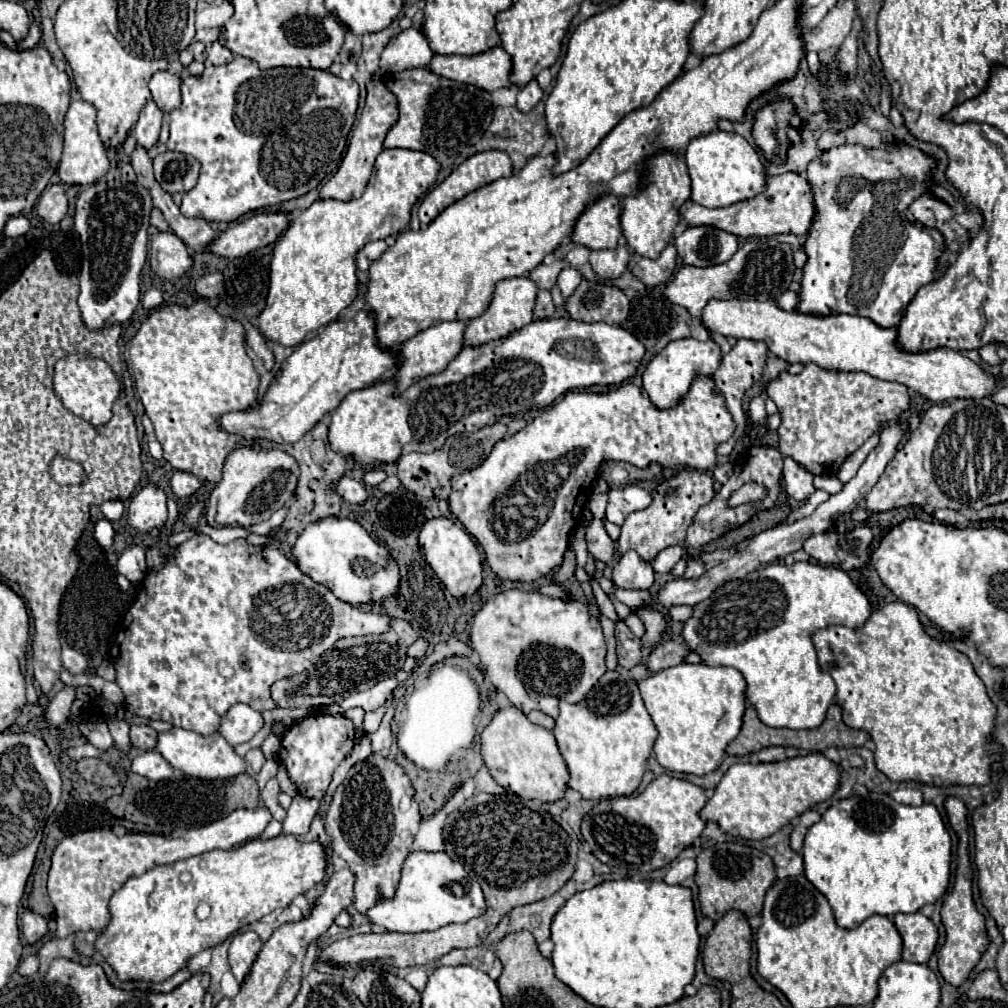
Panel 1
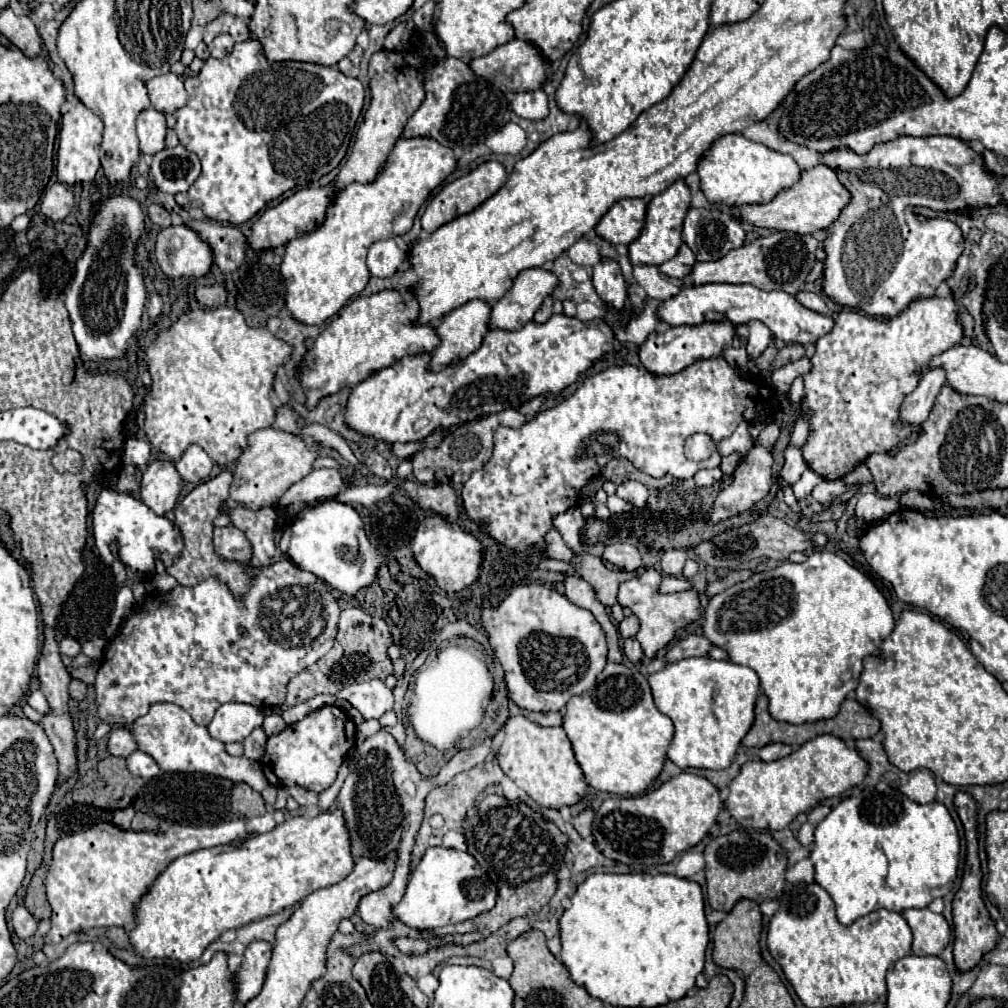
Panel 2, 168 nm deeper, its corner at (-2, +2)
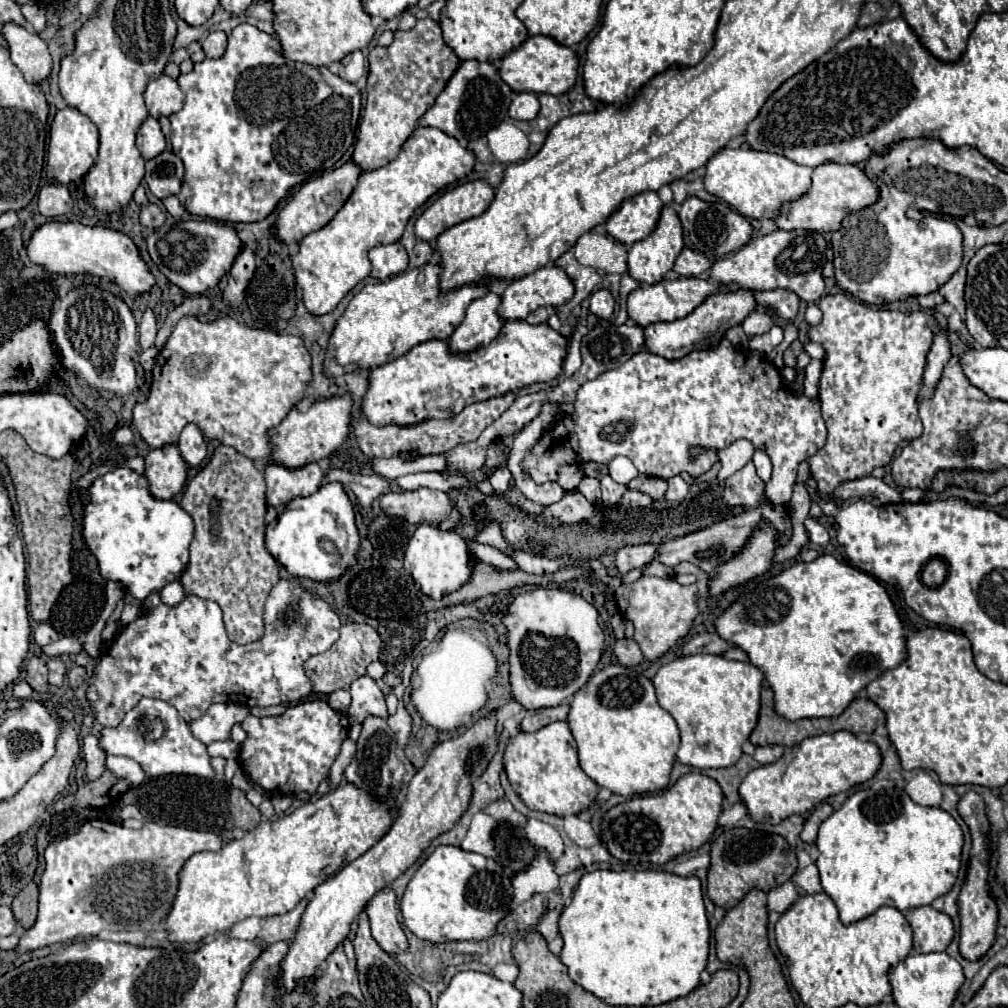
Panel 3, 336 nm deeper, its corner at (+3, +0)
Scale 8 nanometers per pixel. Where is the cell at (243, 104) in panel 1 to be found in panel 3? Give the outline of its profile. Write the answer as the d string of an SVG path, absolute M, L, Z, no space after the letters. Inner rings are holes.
M240 24L232 30L224 56L220 56L218 60L208 60L206 58L206 60L194 64L194 70L190 74L180 74L178 84L184 90L186 100L184 100L184 108L170 116L170 122L172 122L170 142L174 146L174 154L178 158L182 158L182 162L186 166L186 176L184 176L184 184L182 184L182 190L180 190L178 198L192 216L210 218L210 220L218 220L218 222L256 222L256 220L264 220L276 208L276 204L286 196L286 192L290 188L332 170L334 164L342 158L342 154L354 142L354 134L356 134L356 126L358 126L358 118L360 118L360 90L358 90L358 86L342 80L338 74L332 74L324 66L314 68L314 66L308 66L308 64L286 60L284 56L276 54L276 38L270 36L270 34L260 32L258 28L254 28L250 24Z

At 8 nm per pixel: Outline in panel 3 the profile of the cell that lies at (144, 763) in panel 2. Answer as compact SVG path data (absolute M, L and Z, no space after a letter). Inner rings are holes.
M108 756L106 768L110 772L114 772L118 778L128 780L132 786L140 786L144 782L144 778L146 778L142 766L136 760L126 758L126 756Z

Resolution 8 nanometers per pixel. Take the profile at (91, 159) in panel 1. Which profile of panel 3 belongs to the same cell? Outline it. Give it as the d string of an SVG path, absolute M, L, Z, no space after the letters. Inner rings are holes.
M70 106L58 110L50 126L50 142L46 158L48 176L60 184L78 182L92 168L96 156L98 156L98 128L94 126L94 122Z

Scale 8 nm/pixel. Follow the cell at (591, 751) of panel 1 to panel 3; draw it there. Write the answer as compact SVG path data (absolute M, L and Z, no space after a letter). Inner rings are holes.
M610 664L592 674L588 684L574 694L566 722L578 744L580 768L598 786L620 796L666 788L680 734L674 718L658 706L654 686L640 670Z

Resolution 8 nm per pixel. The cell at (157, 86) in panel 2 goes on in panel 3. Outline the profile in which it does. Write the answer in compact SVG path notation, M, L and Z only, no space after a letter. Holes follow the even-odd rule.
M162 74L156 80L150 80L144 100L148 106L150 116L160 118L160 116L170 116L178 112L184 104L184 92L180 90L178 82L166 74Z

